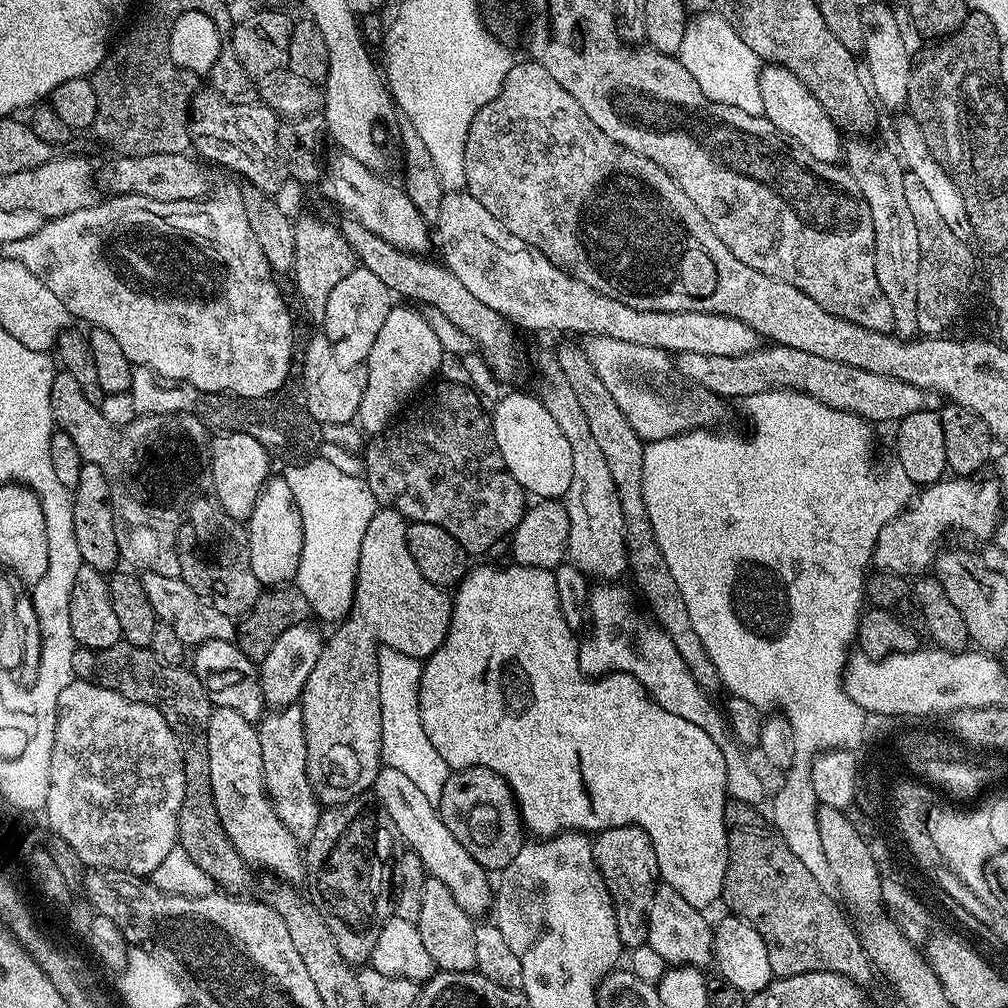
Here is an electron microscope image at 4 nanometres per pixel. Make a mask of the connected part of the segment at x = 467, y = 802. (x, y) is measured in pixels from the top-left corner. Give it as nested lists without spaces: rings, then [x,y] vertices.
[[[461,768],[453,771],[444,784],[439,785],[438,811],[442,822],[455,838],[469,851],[475,862],[489,873],[504,871],[518,850],[526,843],[526,829],[516,804],[516,794],[506,782],[489,768]]]

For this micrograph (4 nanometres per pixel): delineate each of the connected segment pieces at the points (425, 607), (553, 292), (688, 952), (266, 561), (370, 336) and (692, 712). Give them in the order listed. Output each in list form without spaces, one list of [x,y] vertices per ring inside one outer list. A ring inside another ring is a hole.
[[[381,507],[370,518],[362,550],[358,554],[356,593],[352,596],[352,611],[335,625],[336,633],[324,641],[322,654],[306,678],[306,686],[299,698],[302,726],[306,734],[306,774],[321,805],[345,804],[355,796],[363,796],[373,787],[382,765],[382,706],[378,694],[378,658],[382,646],[397,648],[402,654],[423,662],[442,646],[452,625],[453,597],[418,570],[418,562],[406,546],[409,521],[392,508]]]
[[[467,190],[449,192],[443,197],[440,209],[436,212],[436,224],[434,220],[434,236],[440,239],[440,252],[442,263],[449,268],[478,298],[478,302],[486,302],[490,310],[498,310],[505,320],[532,332],[581,332],[584,338],[589,336],[605,336],[606,338],[618,338],[618,342],[634,342],[638,346],[654,346],[669,354],[726,354],[737,356],[738,354],[750,354],[758,347],[758,337],[746,322],[729,316],[719,316],[709,312],[651,312],[650,310],[634,310],[634,306],[626,306],[614,298],[606,298],[606,294],[598,294],[586,282],[578,282],[569,272],[563,272],[546,254],[539,252],[537,248],[531,248],[522,238],[510,234],[474,198]]]
[[[661,883],[652,894],[648,911],[648,943],[654,946],[657,954],[662,954],[665,965],[687,966],[689,968],[707,969],[713,963],[712,938],[713,925],[708,925],[705,913],[695,904],[686,902],[678,890],[666,883]]]
[[[273,475],[264,485],[262,494],[258,494],[258,502],[254,502],[254,510],[247,518],[246,527],[250,546],[250,567],[254,570],[254,578],[258,578],[261,586],[287,585],[298,570],[304,531],[302,514],[294,502],[290,486],[286,486],[283,475]]]
[[[358,266],[334,286],[326,302],[327,319],[322,331],[334,350],[334,357],[343,368],[359,368],[367,361],[370,349],[378,338],[390,310],[394,307],[394,294],[375,274]]]
[[[600,582],[591,587],[586,608],[592,632],[590,640],[578,646],[581,675],[586,678],[599,678],[605,674],[634,677],[664,710],[693,722],[694,726],[700,726],[718,748],[724,748],[733,735],[723,713],[719,707],[717,710],[706,697],[709,695],[694,681],[668,634],[632,608],[633,593],[629,592],[622,584],[612,582]]]

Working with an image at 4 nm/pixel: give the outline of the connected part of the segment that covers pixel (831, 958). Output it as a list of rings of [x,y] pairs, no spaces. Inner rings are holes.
[[[733,799],[724,809],[724,824],[729,833],[722,904],[731,915],[745,920],[762,934],[773,977],[837,972],[858,985],[868,986],[874,977],[874,965],[850,920],[848,925],[845,909],[832,901],[828,888],[811,876],[778,835],[764,836],[770,832],[770,824],[756,811],[755,807]]]

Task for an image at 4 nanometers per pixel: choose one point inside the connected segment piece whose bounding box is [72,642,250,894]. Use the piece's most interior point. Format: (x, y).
(136, 673)

